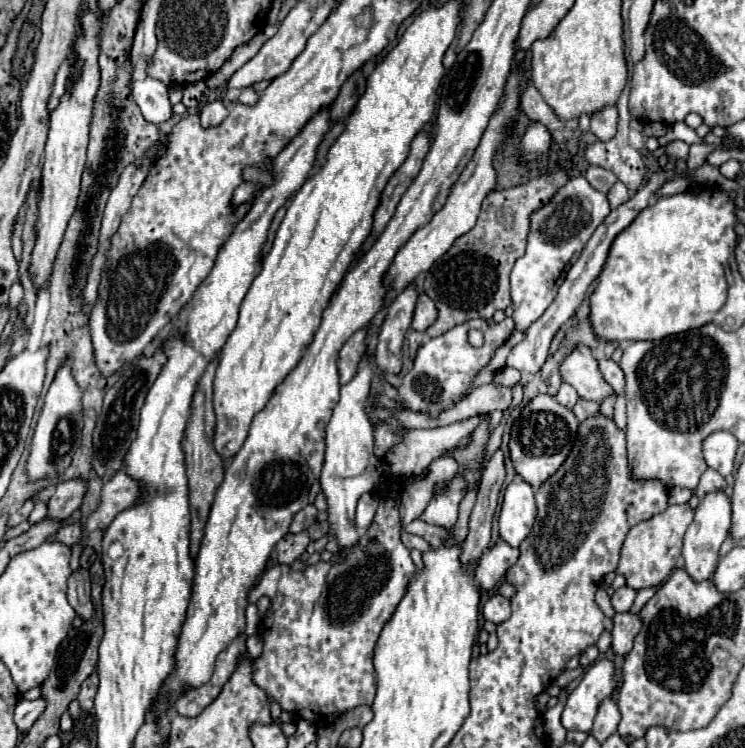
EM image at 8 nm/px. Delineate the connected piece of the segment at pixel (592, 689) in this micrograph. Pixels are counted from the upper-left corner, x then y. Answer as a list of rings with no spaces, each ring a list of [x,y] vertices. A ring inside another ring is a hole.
[[[596,660],[590,670],[584,670],[584,676],[576,690],[570,692],[566,708],[562,712],[562,726],[566,730],[590,732],[598,706],[602,700],[610,698],[618,686],[616,666],[612,660]]]

